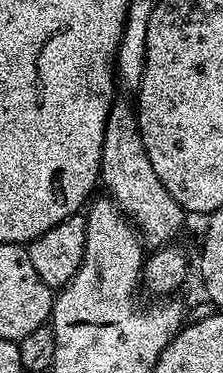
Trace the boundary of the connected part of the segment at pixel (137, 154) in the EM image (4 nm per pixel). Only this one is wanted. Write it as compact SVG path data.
M121 99L114 100L109 108L103 147L101 148L100 184L118 209L133 222L142 242L149 247L168 245L187 220L187 214L175 199L159 183L159 175L151 167L151 159L147 159L147 147L143 147L141 128L137 122L137 110Z

